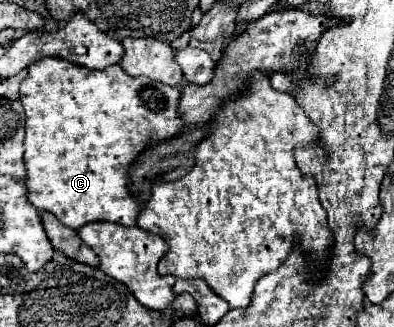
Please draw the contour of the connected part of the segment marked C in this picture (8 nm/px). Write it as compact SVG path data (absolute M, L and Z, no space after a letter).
M45 58L29 66L29 76L21 84L21 104L25 108L25 168L29 202L57 216L65 226L79 230L89 222L119 222L137 226L139 200L129 192L129 168L137 156L153 142L177 136L183 128L179 114L181 88L171 88L149 78L133 78L119 64L105 70L87 70L61 58Z

